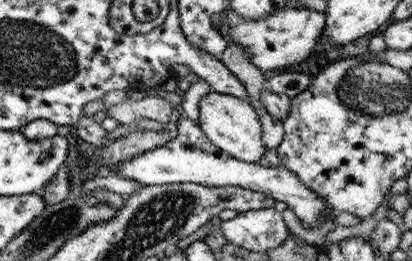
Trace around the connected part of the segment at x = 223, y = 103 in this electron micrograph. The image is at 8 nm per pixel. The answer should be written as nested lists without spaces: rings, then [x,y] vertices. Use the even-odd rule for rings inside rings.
[[[210,90],[199,101],[199,126],[204,135],[221,151],[236,160],[256,163],[266,152],[262,142],[262,123],[256,109],[248,100],[242,100],[229,94],[220,94]]]

